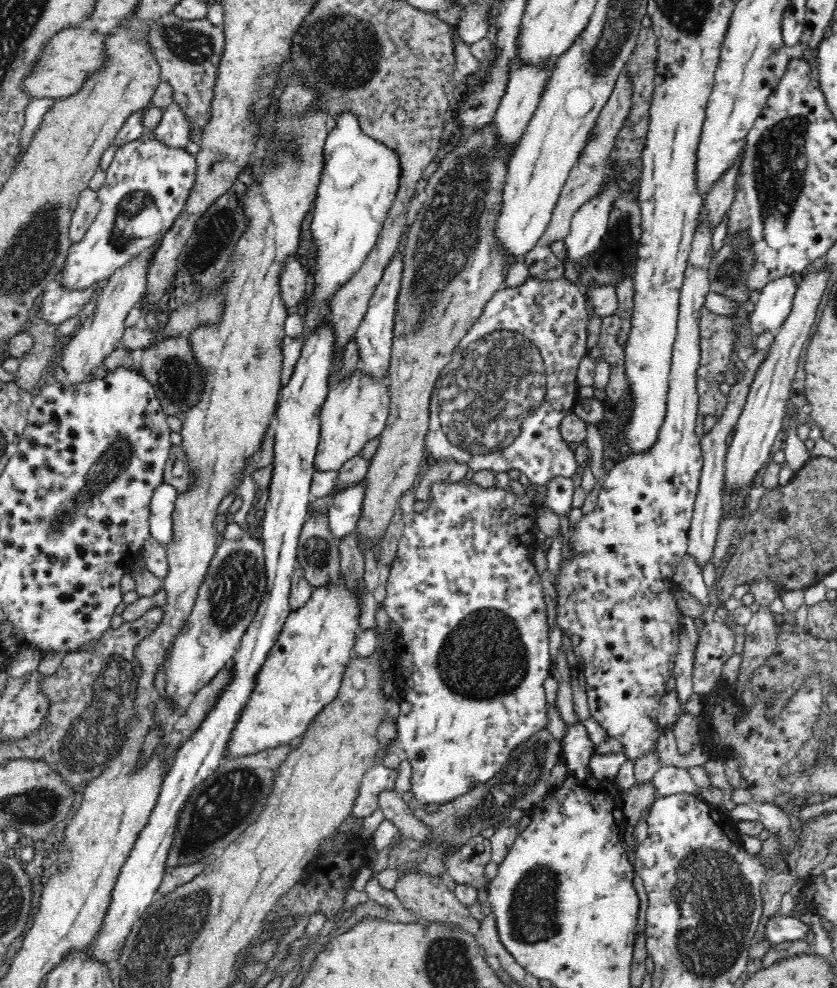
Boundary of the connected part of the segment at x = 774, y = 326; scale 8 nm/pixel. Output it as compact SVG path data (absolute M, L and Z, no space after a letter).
M789 273L772 278L768 284L760 288L755 296L756 308L751 314L752 333L756 334L756 338L763 333L776 331L781 326L782 320L788 317L797 281L798 276Z

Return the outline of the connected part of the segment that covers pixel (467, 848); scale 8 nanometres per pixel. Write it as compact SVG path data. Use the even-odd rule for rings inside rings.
M482 835L475 836L445 860L446 873L456 883L472 885L476 891L482 892L484 888L488 888L484 868L491 857L491 841Z

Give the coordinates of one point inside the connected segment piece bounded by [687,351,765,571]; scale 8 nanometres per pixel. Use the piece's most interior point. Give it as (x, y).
(709, 510)

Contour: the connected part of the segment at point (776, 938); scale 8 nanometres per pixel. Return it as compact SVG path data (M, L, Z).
M777 914L765 924L765 938L771 942L772 946L780 944L780 942L806 940L808 934L812 934L810 926L798 918L790 918L790 916L785 918Z

